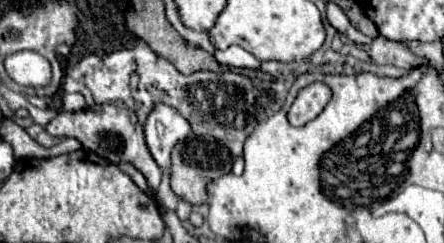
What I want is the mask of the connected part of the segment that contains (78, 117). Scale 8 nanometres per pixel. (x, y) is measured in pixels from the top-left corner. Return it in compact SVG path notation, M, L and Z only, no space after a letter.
M95 105L83 111L61 111L55 119L51 119L45 125L45 131L51 137L75 137L77 141L83 143L85 149L99 153L101 157L105 157L111 163L119 163L119 161L129 161L133 163L145 177L147 177L147 185L149 185L149 195L155 197L157 195L157 187L161 181L161 169L155 165L155 159L151 157L147 145L145 145L145 137L143 137L143 125L137 121L135 113L129 111L123 105Z

